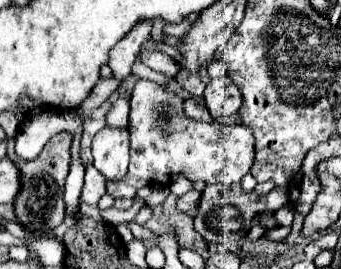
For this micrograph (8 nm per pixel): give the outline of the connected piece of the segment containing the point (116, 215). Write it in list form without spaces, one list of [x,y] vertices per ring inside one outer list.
[[[139,199],[139,202],[134,202],[134,205],[125,211],[121,211],[115,207],[100,210],[100,215],[104,223],[117,226],[125,221],[133,221],[136,214],[143,207],[143,202]]]

